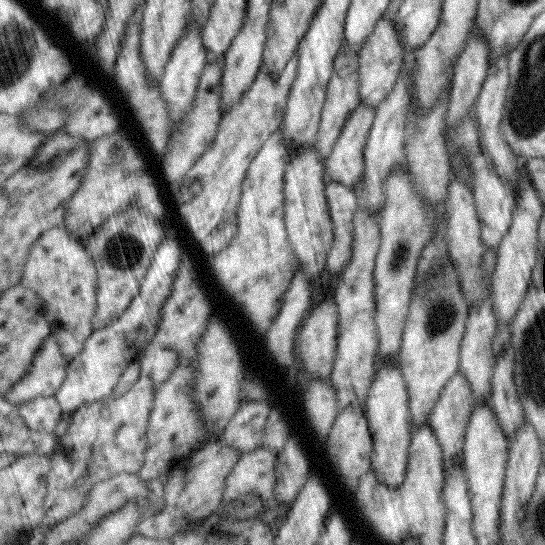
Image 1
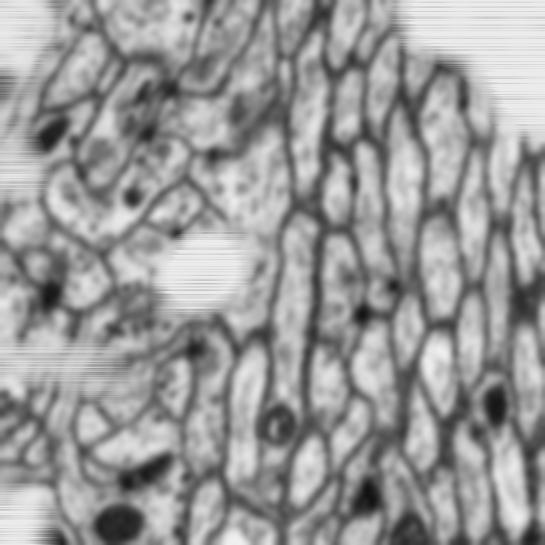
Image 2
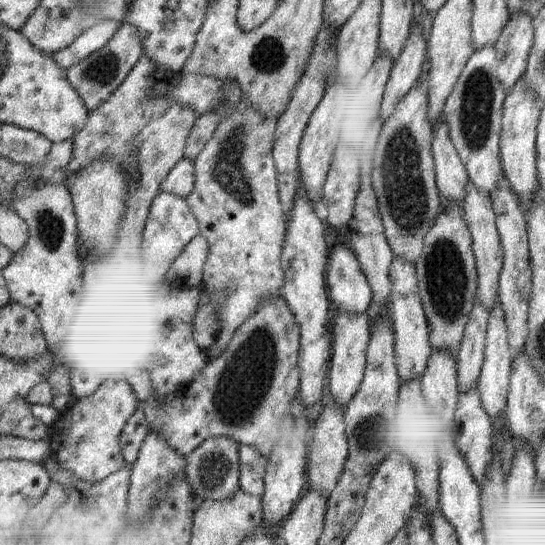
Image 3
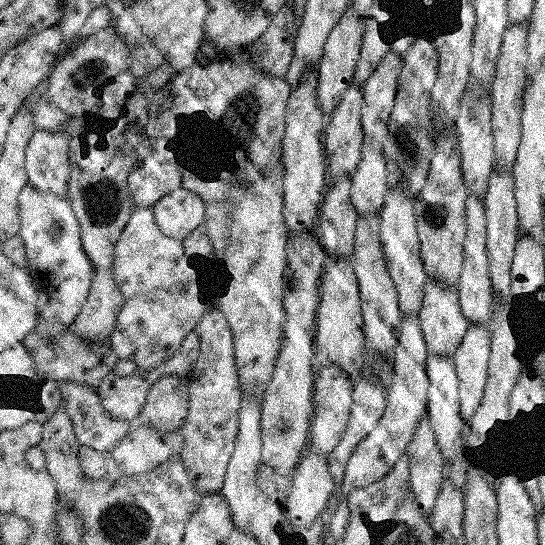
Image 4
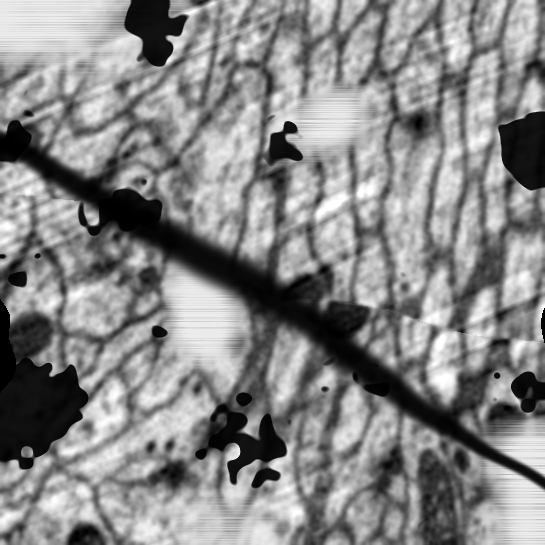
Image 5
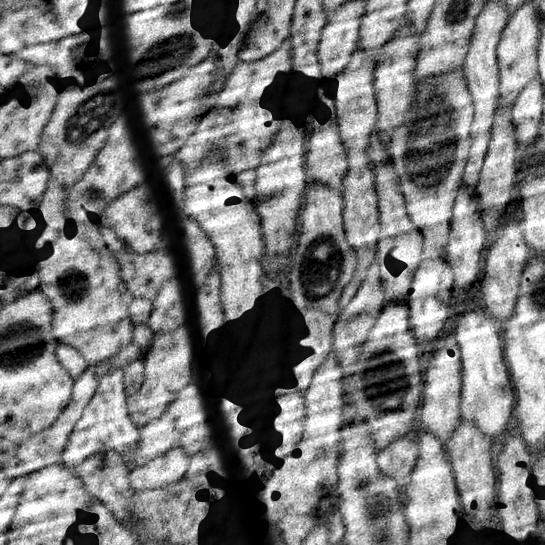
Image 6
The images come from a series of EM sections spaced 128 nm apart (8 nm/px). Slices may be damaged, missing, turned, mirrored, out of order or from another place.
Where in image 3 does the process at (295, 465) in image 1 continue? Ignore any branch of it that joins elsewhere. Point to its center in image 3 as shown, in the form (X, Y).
(246, 394)

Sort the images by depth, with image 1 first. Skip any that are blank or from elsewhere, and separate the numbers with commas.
1, 3, 4, 2, 5, 6

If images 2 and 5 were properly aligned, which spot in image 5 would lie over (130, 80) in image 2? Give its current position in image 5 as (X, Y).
(97, 93)

